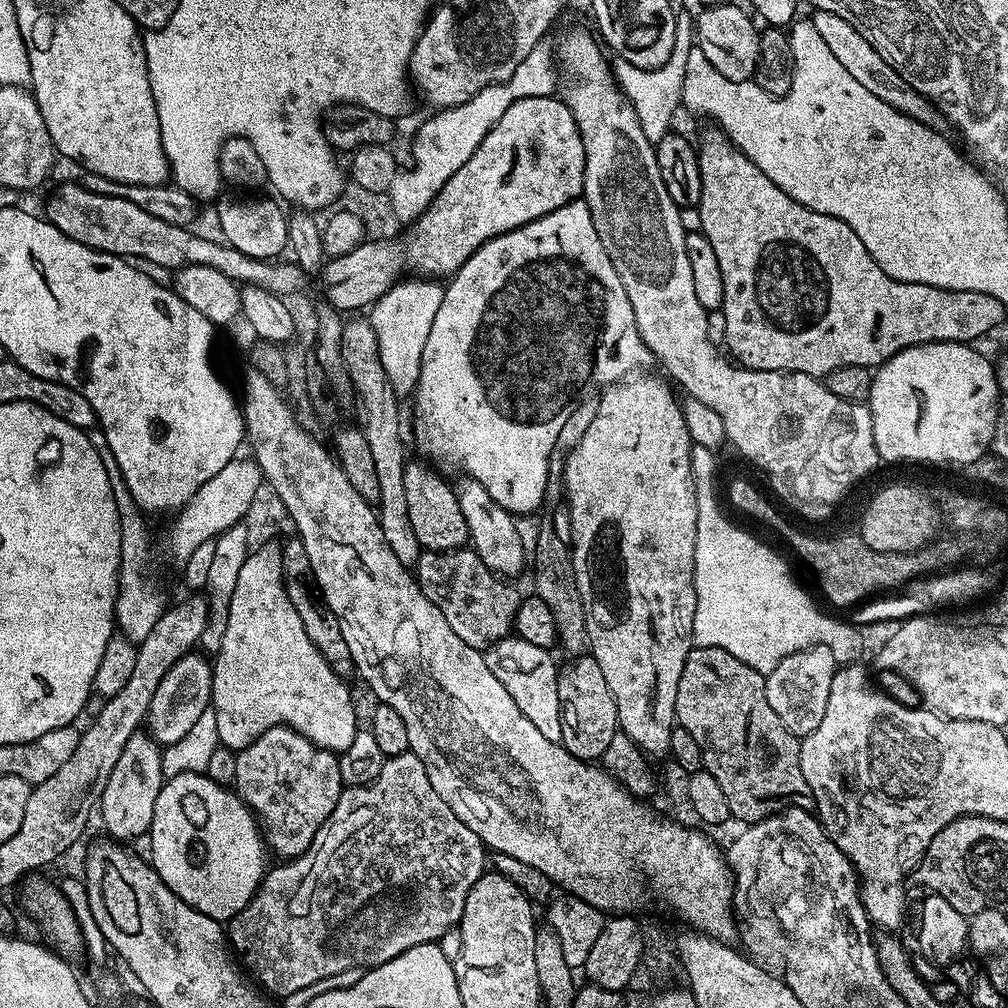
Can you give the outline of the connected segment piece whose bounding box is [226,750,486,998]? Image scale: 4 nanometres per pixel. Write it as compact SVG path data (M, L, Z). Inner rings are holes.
M409 750L387 757L382 774L378 774L372 784L345 787L338 798L338 806L334 806L330 818L322 822L307 850L274 868L267 873L252 901L227 925L226 935L239 963L251 973L255 983L265 993L283 998L294 994L294 990L306 990L306 986L334 978L334 974L342 974L342 970L376 968L414 946L440 941L459 925L466 906L466 894L470 894L470 886L474 886L486 871L486 849L478 834L474 834L474 830L470 830L470 826L466 826L466 822L462 822L446 802L442 802L438 790L430 786L430 774L426 774L425 764ZM374 818L384 818L384 852L374 852L372 860L368 860L368 868L354 868L354 874L340 872L342 868L338 866L336 880L334 864L338 862L330 860L334 858L334 852L328 852L332 844L326 842L336 842L338 834L346 840L354 830L352 820ZM314 858L322 860L320 872L328 870L330 876L326 878L322 874L322 878L312 878L312 882L306 884L304 872L308 872L308 868L304 866L314 862ZM326 886L330 886L332 896L318 896Z

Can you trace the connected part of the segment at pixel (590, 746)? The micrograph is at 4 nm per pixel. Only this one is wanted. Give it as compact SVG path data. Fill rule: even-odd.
M591 654L581 655L568 669L558 675L558 698L562 714L563 746L579 760L596 762L614 742L618 735L618 710L614 702L614 694L610 694L610 686L606 686L606 677L602 674L602 666Z

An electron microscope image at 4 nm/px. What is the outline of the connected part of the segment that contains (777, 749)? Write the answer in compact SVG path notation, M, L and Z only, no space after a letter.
M693 646L678 682L676 718L679 727L690 730L690 734L694 734L694 742L698 742L704 751L706 770L718 778L718 784L725 791L733 821L755 822L775 816L786 808L813 807L812 791L810 786L806 786L806 778L802 774L800 740L782 726L782 718L778 718L770 702L766 702L765 673L746 666L746 662L738 662L738 658L734 658L734 654L726 654L726 650Z

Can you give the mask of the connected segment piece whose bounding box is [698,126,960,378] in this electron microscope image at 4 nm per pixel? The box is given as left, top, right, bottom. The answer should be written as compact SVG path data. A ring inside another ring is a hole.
M716 126L708 127L712 128L705 130L704 141L699 141L698 144L700 177L702 178L702 194L700 195L700 203L698 205L698 213L700 212L700 224L698 224L698 228L699 231L704 233L704 237L708 239L710 246L714 246L714 255L718 257L718 266L722 269L722 286L724 287L724 307L722 311L726 314L726 348L729 348L727 348L727 351L731 353L743 367L753 368L754 370L774 370L775 372L801 372L802 374L810 374L817 378L826 378L832 372L838 371L839 368L862 366L869 370L875 370L890 358L894 358L894 354L898 354L910 346L914 346L915 344L928 344L928 336L954 336L952 312L960 312L960 304L952 304L952 296L928 296L928 286L925 284L911 284L910 282L902 282L901 280L892 280L890 274L886 274L882 270L882 266L878 266L878 262L874 262L870 250L866 250L866 246L862 246L862 238L858 238L858 234L854 234L854 230L850 230L850 226L846 222L842 222L833 216L818 214L814 210L802 206L800 202L794 202L794 198L790 198L790 194L778 190L778 186L774 186L774 182L770 182L770 178L766 178L766 174L762 174L762 170L758 170L758 166L754 166L754 162L750 162L750 158L746 158L746 154L740 152L740 149L729 140L723 130Z

